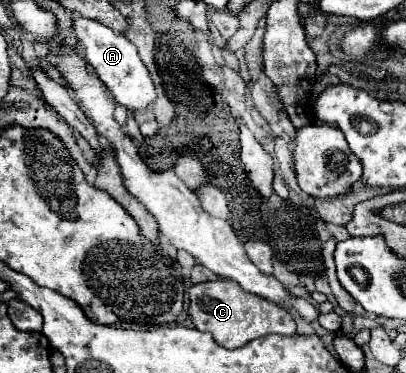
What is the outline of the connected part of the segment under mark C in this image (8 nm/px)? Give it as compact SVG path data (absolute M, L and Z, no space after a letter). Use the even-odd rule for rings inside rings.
M217 279L211 283L193 285L189 289L189 301L191 301L189 315L193 325L199 331L211 333L213 339L227 349L243 347L245 343L271 333L295 335L295 321L289 311L267 299L261 299L259 295L243 291L235 281L229 279Z

